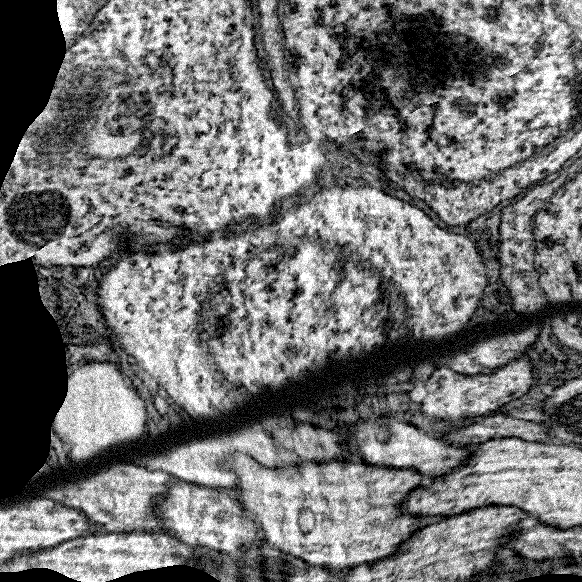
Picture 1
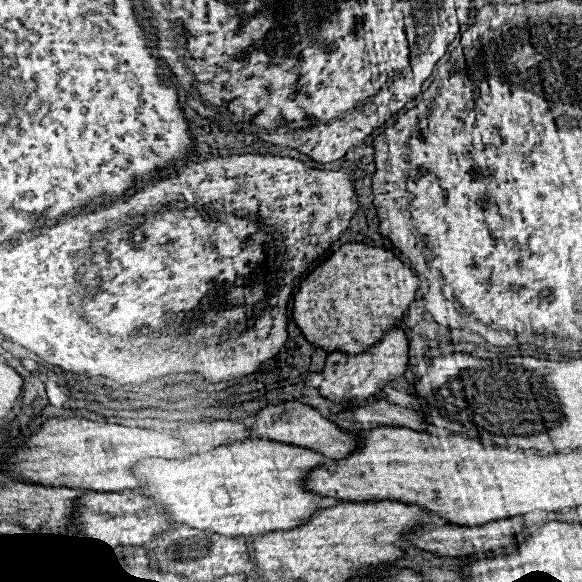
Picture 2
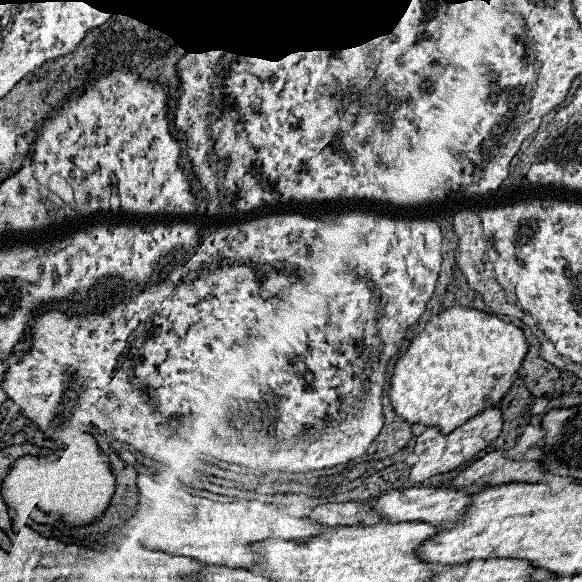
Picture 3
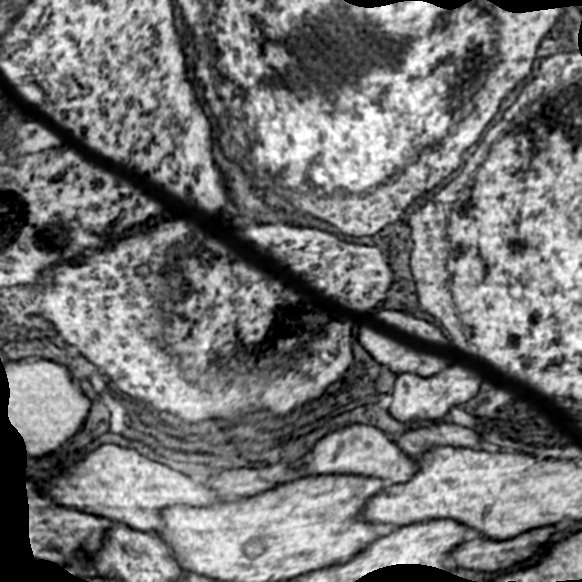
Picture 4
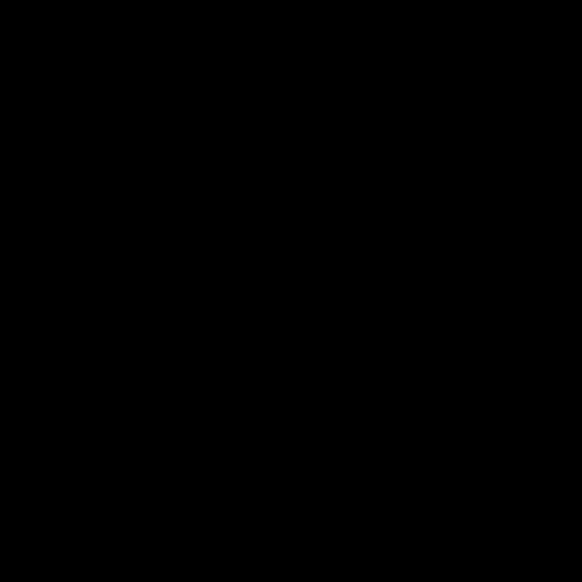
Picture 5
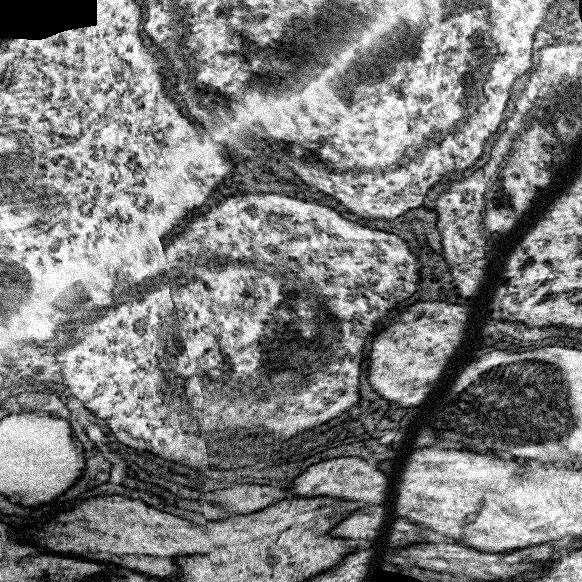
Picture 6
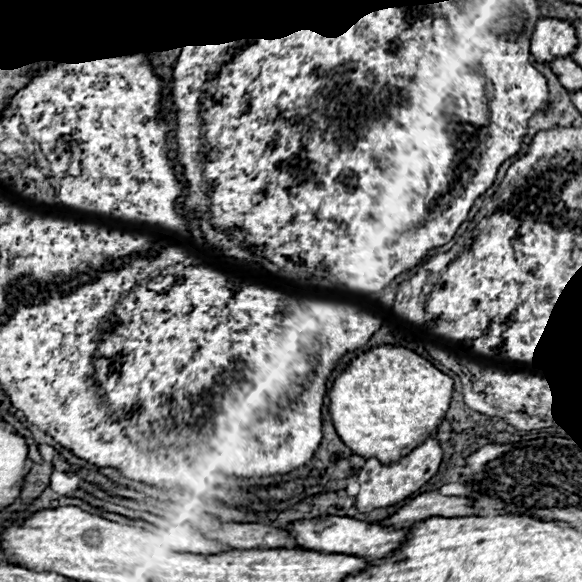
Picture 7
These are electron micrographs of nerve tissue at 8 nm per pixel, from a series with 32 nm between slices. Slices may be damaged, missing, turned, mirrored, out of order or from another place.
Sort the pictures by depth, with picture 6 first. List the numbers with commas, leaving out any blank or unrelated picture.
6, 4, 2, 1, 7, 3

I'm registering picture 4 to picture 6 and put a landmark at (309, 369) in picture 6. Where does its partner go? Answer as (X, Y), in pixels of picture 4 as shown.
(307, 331)

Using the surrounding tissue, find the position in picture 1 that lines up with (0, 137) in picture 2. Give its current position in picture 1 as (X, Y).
(118, 164)

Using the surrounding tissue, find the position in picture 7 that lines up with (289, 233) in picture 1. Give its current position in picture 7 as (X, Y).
(175, 265)

